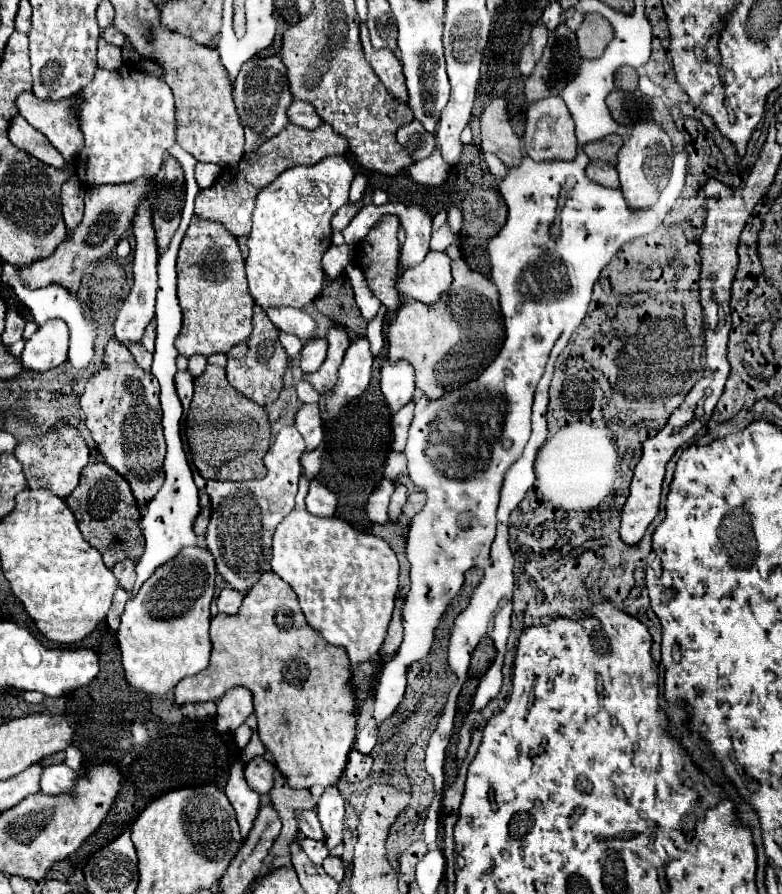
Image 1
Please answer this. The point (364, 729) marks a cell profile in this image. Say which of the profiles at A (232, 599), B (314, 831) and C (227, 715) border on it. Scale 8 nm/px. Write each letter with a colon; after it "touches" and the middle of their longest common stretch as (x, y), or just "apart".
A: apart
B: apart
C: apart

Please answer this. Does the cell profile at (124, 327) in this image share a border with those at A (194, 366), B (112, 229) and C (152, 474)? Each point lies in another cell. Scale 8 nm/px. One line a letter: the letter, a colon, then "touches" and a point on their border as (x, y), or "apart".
A: apart
B: touches (133, 216)
C: touches (121, 342)

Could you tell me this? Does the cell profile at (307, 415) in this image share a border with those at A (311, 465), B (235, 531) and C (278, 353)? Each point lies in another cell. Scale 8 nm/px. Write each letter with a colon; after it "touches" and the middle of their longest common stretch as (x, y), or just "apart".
A: touches (315, 448)
B: touches (301, 435)
C: apart

